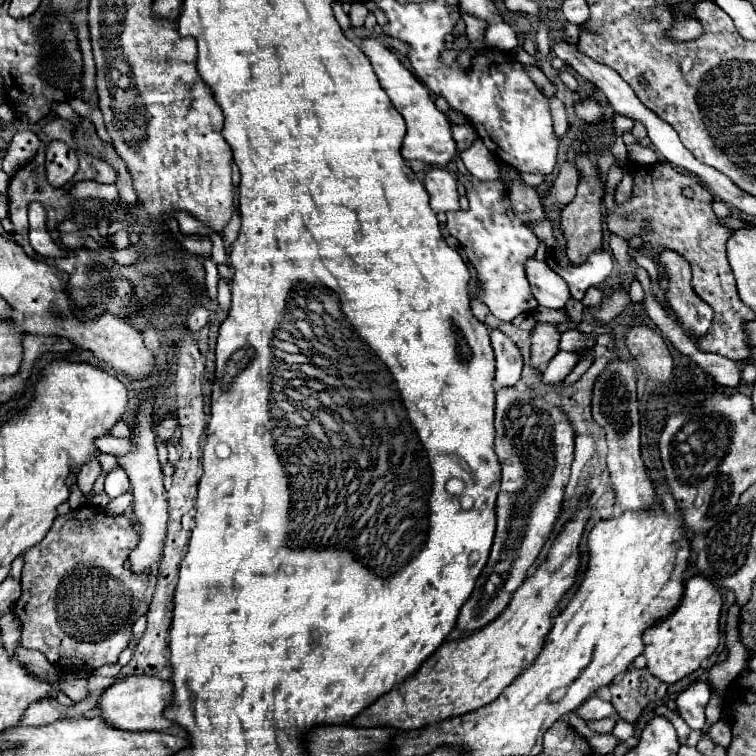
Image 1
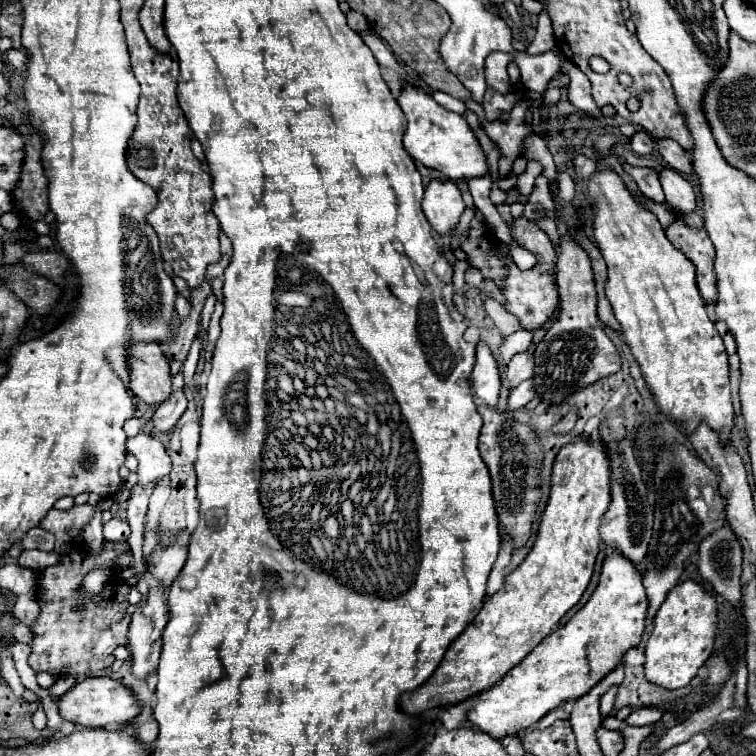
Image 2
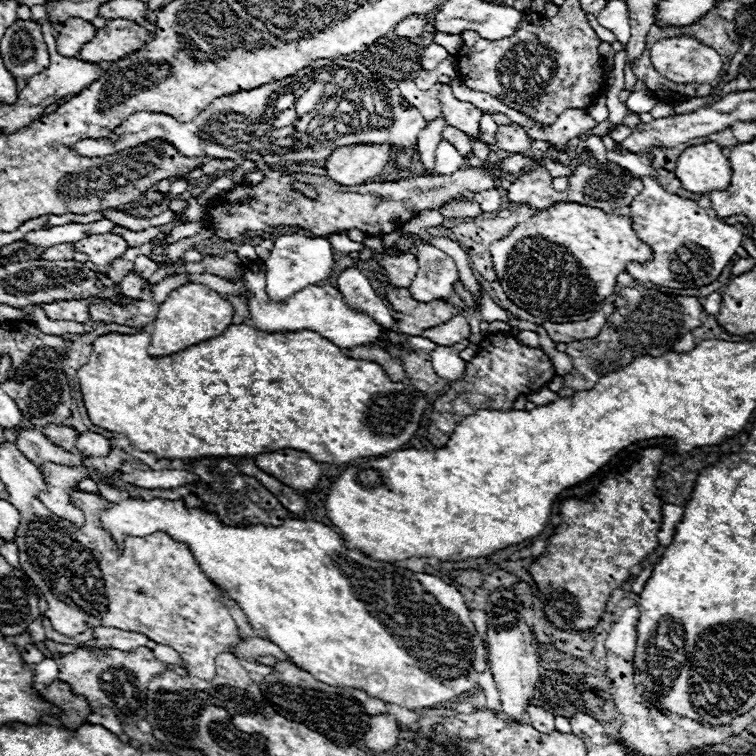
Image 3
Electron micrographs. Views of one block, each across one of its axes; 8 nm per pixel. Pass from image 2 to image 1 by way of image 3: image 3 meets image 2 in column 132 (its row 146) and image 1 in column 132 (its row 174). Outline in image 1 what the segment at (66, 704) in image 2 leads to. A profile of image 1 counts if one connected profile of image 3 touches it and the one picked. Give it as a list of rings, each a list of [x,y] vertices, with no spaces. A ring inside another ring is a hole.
[[[126,676],[114,682],[100,698],[98,708],[102,710],[100,718],[108,720],[120,730],[154,730],[162,732],[176,726],[164,716],[164,710],[172,704],[172,682],[160,680],[154,676]]]

